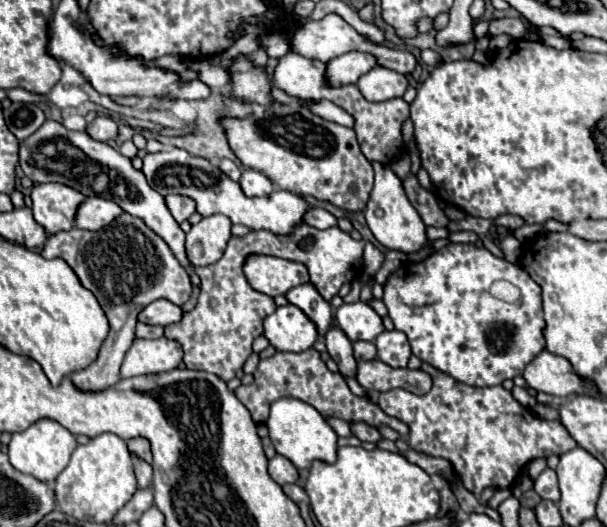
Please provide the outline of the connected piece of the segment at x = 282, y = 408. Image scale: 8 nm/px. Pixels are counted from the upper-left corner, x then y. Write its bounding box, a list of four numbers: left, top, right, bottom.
[266,398,336,470]

